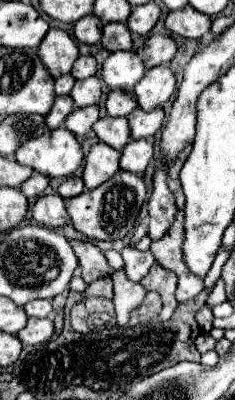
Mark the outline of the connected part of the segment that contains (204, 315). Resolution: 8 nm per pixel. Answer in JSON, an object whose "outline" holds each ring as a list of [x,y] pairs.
{"outline":[[[205,304],[202,309],[196,315],[196,321],[200,327],[200,329],[204,333],[209,333],[210,330],[213,328],[213,313],[212,310],[207,307]]]}

